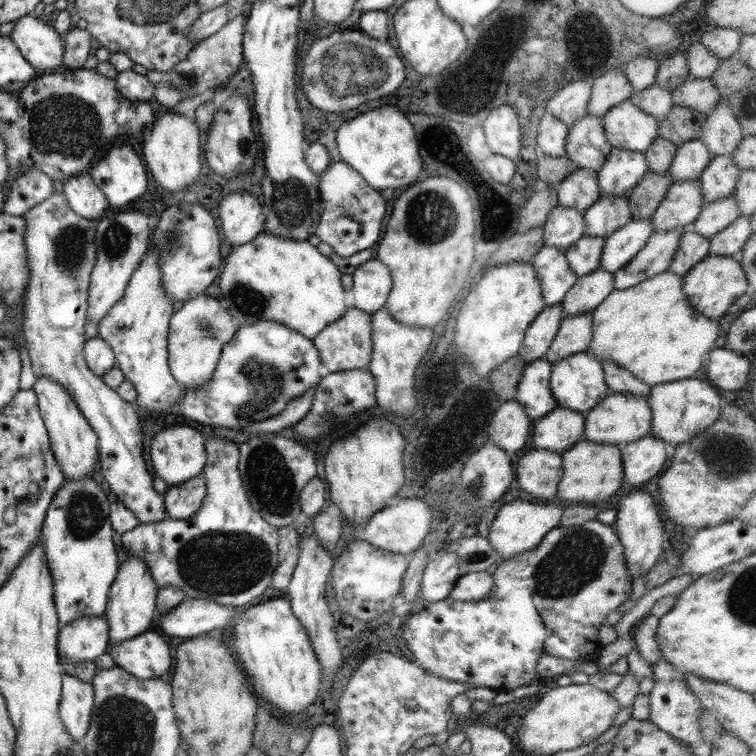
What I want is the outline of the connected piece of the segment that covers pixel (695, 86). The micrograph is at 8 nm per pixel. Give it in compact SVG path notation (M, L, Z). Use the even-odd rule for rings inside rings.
M688 78L671 91L671 100L672 106L693 108L706 117L717 106L721 96L710 78Z

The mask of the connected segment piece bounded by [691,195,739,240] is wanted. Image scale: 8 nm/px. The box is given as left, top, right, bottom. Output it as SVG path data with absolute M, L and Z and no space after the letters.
M734 196L715 200L705 204L695 221L691 225L691 230L708 240L717 232L724 230L733 220L738 218L738 209Z

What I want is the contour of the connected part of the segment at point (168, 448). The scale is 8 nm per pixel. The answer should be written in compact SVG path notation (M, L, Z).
M172 425L160 430L151 440L151 448L149 448L151 465L148 468L151 474L161 478L167 487L181 484L202 474L206 454L203 436L197 430L199 430L199 426Z

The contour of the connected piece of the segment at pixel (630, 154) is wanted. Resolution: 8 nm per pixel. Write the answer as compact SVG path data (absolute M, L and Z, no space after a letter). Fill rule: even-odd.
M610 148L605 162L596 171L600 197L627 197L635 182L647 171L644 153Z

